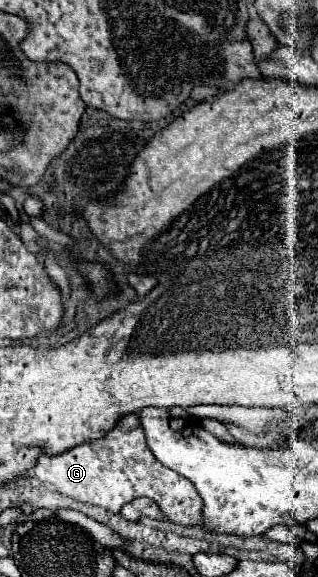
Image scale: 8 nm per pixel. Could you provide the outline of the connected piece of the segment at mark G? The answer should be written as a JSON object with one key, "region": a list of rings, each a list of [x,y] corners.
{"region":[[[133,413],[119,419],[117,425],[101,439],[71,447],[59,455],[43,453],[43,457],[37,459],[33,473],[43,483],[51,483],[61,495],[101,507],[109,513],[119,513],[121,507],[135,497],[149,497],[161,507],[169,521],[181,525],[199,523],[201,497],[193,483],[155,459],[145,443],[143,427]]]}

